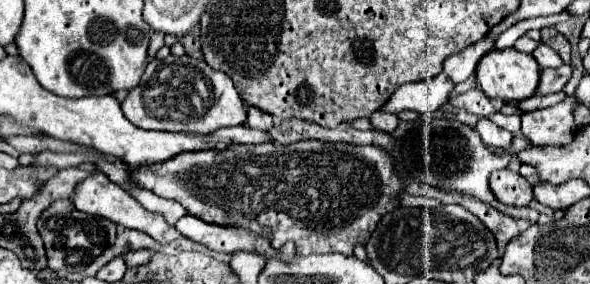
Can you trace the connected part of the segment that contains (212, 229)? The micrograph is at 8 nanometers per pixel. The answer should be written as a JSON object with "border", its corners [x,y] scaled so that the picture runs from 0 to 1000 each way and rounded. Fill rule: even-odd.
{"border":[[[322,754],[298,782],[298,810],[312,838],[336,852],[363,887],[397,894],[403,880],[414,880],[414,887],[441,887],[451,908],[458,908],[464,887],[454,845],[424,831],[424,817],[414,817],[410,803],[373,803],[366,789],[339,782],[336,768],[325,768]]]}

